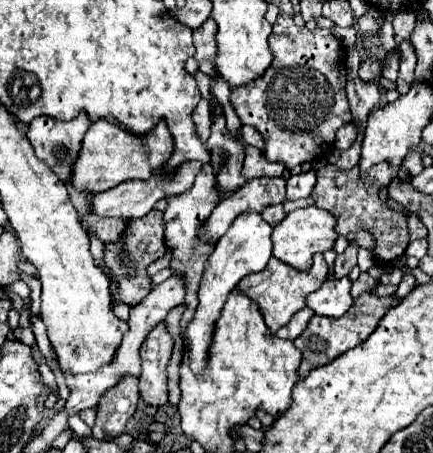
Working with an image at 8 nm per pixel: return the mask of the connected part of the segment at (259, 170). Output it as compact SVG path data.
M245 145L245 153L247 155L245 155L245 165L243 165L243 177L247 181L255 179L255 177L263 177L265 175L265 167L269 165L269 161L263 155L263 151Z

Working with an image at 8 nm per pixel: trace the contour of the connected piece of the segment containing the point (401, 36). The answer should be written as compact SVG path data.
M409 11L409 13L395 13L395 19L393 19L393 27L395 27L395 41L401 43L405 39L409 39L411 31L413 31L413 25L415 25L415 19L417 19L417 13L415 11Z

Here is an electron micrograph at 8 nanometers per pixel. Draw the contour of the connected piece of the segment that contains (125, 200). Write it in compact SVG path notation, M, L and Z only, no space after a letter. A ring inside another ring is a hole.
M193 161L193 163L183 163L171 177L165 177L165 175L151 175L149 179L145 181L125 181L121 183L119 187L113 187L109 191L103 191L103 193L95 193L91 197L91 209L99 215L99 217L119 217L119 219L139 219L143 215L147 215L153 205L167 197L167 195L179 195L183 191L187 191L193 181L195 181L195 173L199 171L199 165Z

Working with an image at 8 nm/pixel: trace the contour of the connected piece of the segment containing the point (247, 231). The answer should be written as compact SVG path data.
M243 211L233 225L227 229L227 233L217 241L213 253L209 255L199 287L199 307L195 311L195 319L189 323L185 337L189 339L189 349L183 349L183 357L189 359L189 367L193 373L201 373L203 367L207 365L207 349L211 345L211 335L215 329L215 321L223 309L223 303L227 295L233 291L233 287L251 273L263 271L271 257L271 231L273 227L261 219L261 213L255 211Z

